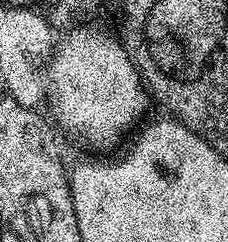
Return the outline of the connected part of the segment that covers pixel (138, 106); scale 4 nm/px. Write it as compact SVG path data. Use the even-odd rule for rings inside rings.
M75 26L65 33L44 72L49 99L54 99L52 120L90 148L114 148L118 136L143 119L148 92L117 35L105 36L98 28L82 27L86 26Z

